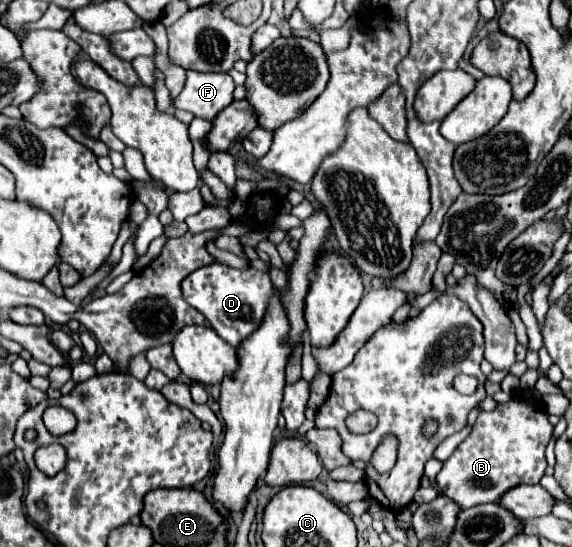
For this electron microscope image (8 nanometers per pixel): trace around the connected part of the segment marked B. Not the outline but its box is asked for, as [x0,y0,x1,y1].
[435,392,553,508]

